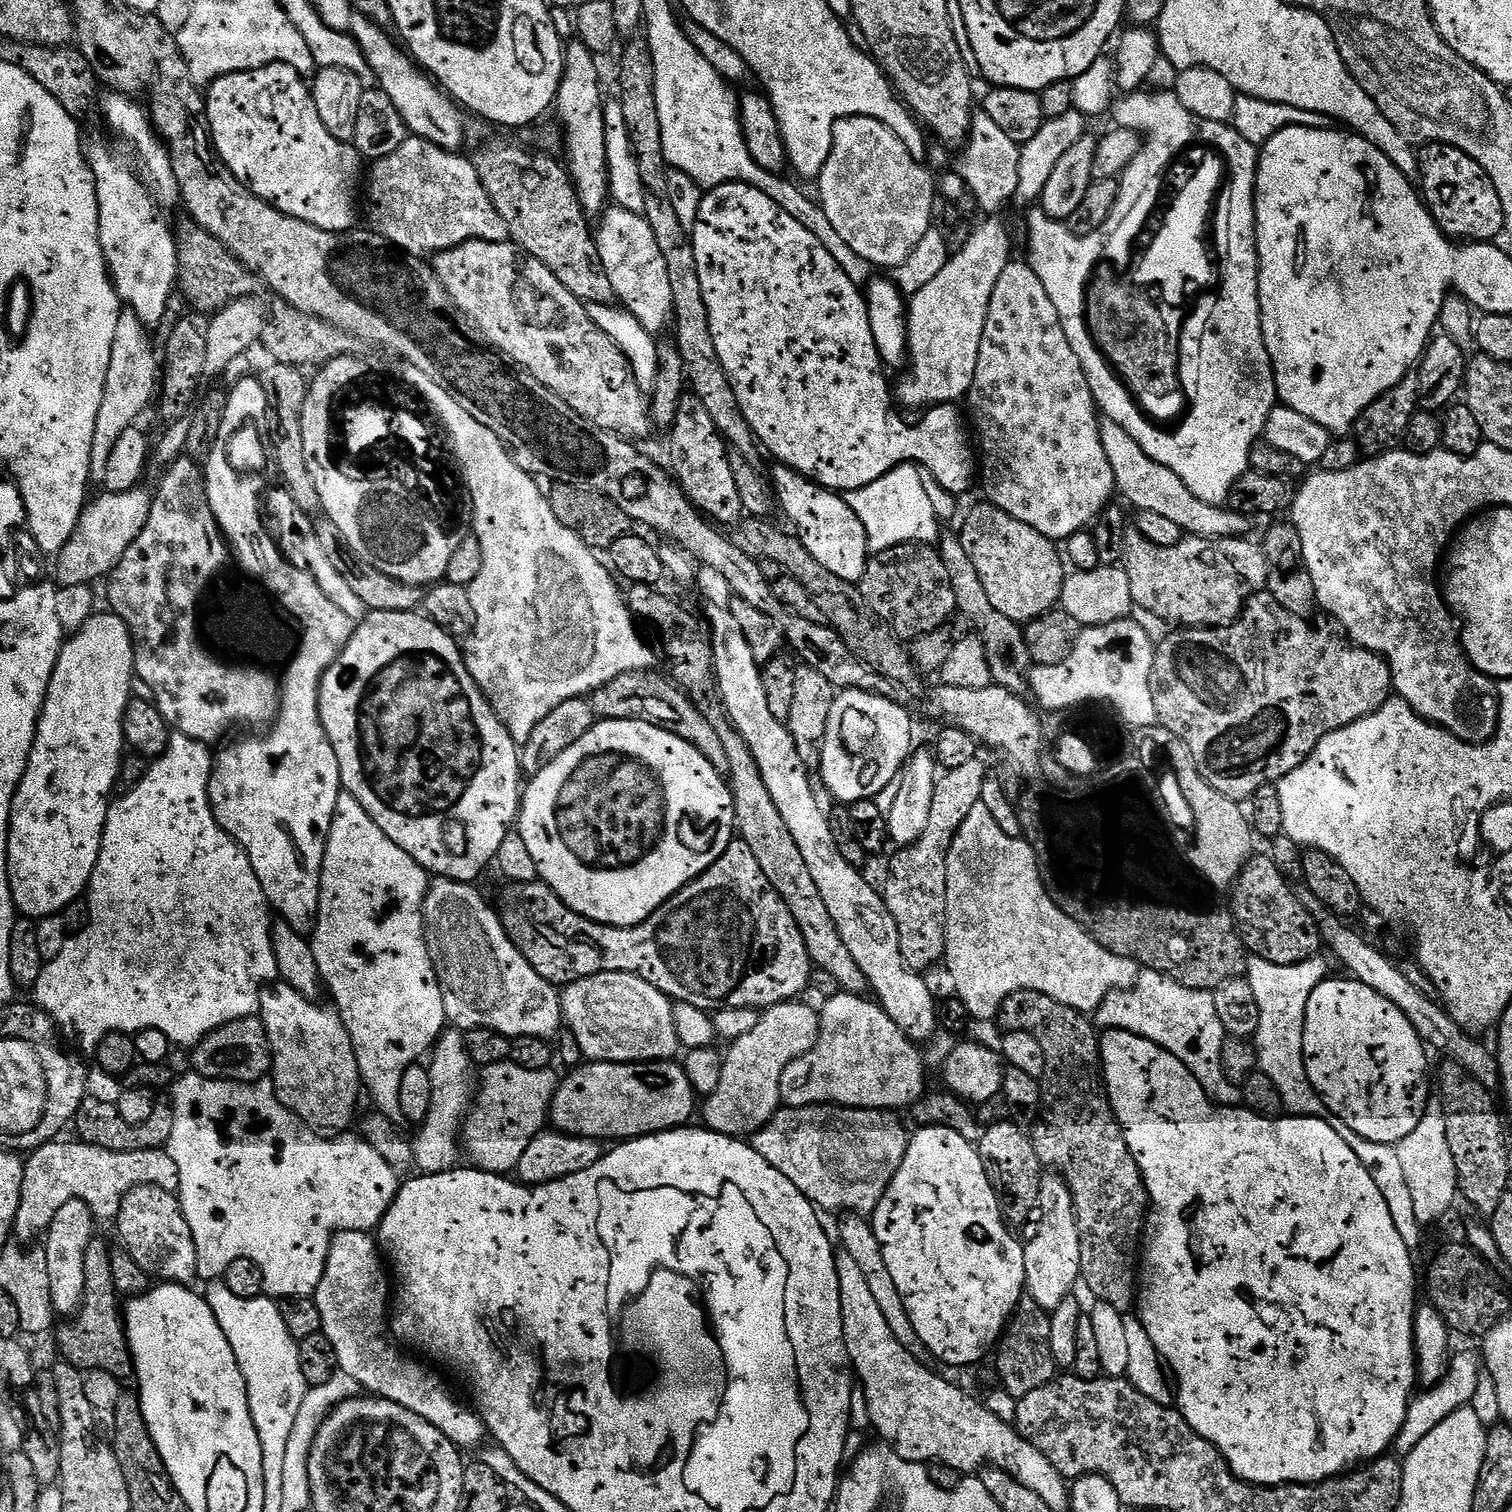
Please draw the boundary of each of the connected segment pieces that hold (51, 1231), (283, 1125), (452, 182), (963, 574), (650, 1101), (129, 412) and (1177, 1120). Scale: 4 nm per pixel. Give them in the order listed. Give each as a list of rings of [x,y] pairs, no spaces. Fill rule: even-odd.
[[[75,1199],[58,1210],[44,1233],[42,1247],[50,1277],[51,1304],[59,1317],[73,1317],[84,1300],[86,1249],[95,1237],[94,1226],[96,1219],[90,1208],[80,1199]]]
[[[189,1074],[179,1080],[180,1077],[170,1088],[170,1093],[172,1092],[170,1103],[174,1110],[174,1134],[170,1134],[166,1151],[170,1154],[170,1158],[174,1158],[174,1166],[178,1166],[178,1182],[180,1183],[178,1199],[182,1214],[190,1226],[190,1234],[194,1234],[194,1246],[198,1254],[197,1277],[201,1281],[204,1279],[204,1282],[219,1281],[223,1277],[226,1266],[230,1266],[230,1262],[238,1262],[238,1258],[250,1258],[250,1262],[258,1262],[258,1270],[262,1270],[264,1290],[269,1297],[312,1296],[318,1282],[322,1282],[322,1274],[333,1236],[339,1232],[370,1232],[379,1227],[386,1210],[397,1196],[400,1185],[397,1169],[392,1168],[357,1133],[354,1135],[354,1132],[343,1132],[328,1137],[304,1124],[297,1115],[286,1110],[286,1106],[282,1106],[271,1079],[259,1080],[257,1084],[235,1084],[233,1080],[207,1080],[204,1076]]]
[[[410,136],[406,142],[394,151],[387,155],[386,158],[377,160],[373,163],[372,174],[370,176],[370,222],[371,229],[379,233],[380,236],[386,238],[390,243],[409,257],[426,258],[436,255],[437,252],[444,252],[447,249],[456,248],[470,240],[482,240],[490,242],[509,241],[509,231],[506,227],[506,222],[494,208],[494,204],[490,202],[489,195],[486,194],[485,187],[482,186],[481,179],[478,178],[477,171],[471,159],[460,157],[460,154],[454,153],[449,149],[440,148],[438,145],[430,142],[428,139]]]
[[[945,531],[938,541],[938,551],[942,562],[946,562],[946,574],[950,574],[950,586],[954,586],[954,598],[959,615],[970,625],[971,631],[980,637],[986,646],[986,658],[990,662],[990,674],[997,685],[1015,694],[1024,694],[1030,688],[1030,673],[1034,667],[1028,647],[1024,641],[1023,627],[1017,621],[1006,618],[994,610],[994,602],[978,578],[978,569],[962,547],[959,535],[955,531]]]
[[[658,1060],[655,1064],[606,1064],[588,1062],[573,1068],[568,1077],[559,1081],[552,1099],[550,1124],[555,1131],[571,1136],[585,1136],[601,1142],[623,1142],[637,1136],[652,1136],[656,1132],[666,1132],[687,1125],[692,1111],[697,1111],[698,1097],[686,1078],[683,1063],[672,1060]]]
[[[127,310],[121,311],[118,318],[118,330],[114,330],[114,347],[110,349],[110,370],[106,370],[106,390],[102,394],[102,410],[98,410],[98,422],[94,422],[94,442],[90,446],[90,466],[92,467],[92,480],[102,482],[106,478],[106,466],[110,463],[110,454],[114,450],[115,444],[118,443],[118,438],[122,438],[122,434],[126,434],[126,430],[130,430],[137,423],[136,420],[148,408],[148,403],[153,403],[154,397],[158,392],[158,381],[162,375],[162,364],[158,359],[158,348],[152,345],[152,336],[150,333],[149,325],[143,324],[133,312]]]
[[[1117,1028],[1105,1031],[1100,1036],[1100,1063],[1104,1074],[1104,1082],[1108,1089],[1108,1101],[1116,1111],[1116,1121],[1122,1126],[1126,1146],[1130,1146],[1130,1154],[1134,1154],[1134,1162],[1138,1162],[1138,1170],[1144,1175],[1144,1185],[1148,1191],[1148,1203],[1150,1211],[1146,1217],[1146,1223],[1142,1233],[1142,1263],[1138,1268],[1138,1315],[1146,1334],[1150,1334],[1150,1342],[1158,1350],[1160,1359],[1164,1361],[1171,1379],[1174,1381],[1174,1400],[1178,1405],[1178,1411],[1184,1415],[1186,1422],[1206,1442],[1210,1442],[1226,1458],[1230,1470],[1241,1480],[1257,1486],[1275,1486],[1278,1484],[1321,1484],[1324,1480],[1330,1480],[1333,1476],[1345,1475],[1349,1470],[1355,1469],[1361,1462],[1371,1462],[1385,1455],[1395,1445],[1396,1435],[1402,1430],[1406,1422],[1408,1405],[1414,1399],[1412,1387],[1417,1387],[1416,1374],[1416,1268],[1412,1265],[1413,1249],[1402,1242],[1402,1234],[1394,1227],[1394,1217],[1386,1207],[1386,1198],[1382,1198],[1382,1190],[1374,1178],[1370,1178],[1370,1170],[1358,1162],[1358,1154],[1346,1146],[1343,1138],[1337,1134],[1326,1122],[1309,1116],[1281,1115],[1279,1118],[1260,1116],[1251,1108],[1225,1108],[1217,1106],[1209,1100],[1198,1078],[1174,1058],[1164,1048],[1159,1048],[1154,1042],[1142,1038],[1138,1034],[1123,1032]]]

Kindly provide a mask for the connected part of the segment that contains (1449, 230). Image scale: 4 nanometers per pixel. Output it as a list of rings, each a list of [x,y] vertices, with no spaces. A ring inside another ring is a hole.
[[[1434,143],[1423,145],[1419,149],[1418,159],[1420,162],[1419,191],[1445,236],[1455,238],[1460,242],[1492,242],[1497,239],[1496,235],[1504,232],[1504,215],[1502,202],[1498,198],[1498,190],[1494,190],[1494,182],[1490,182],[1486,170],[1482,170],[1482,166],[1478,166],[1478,162],[1470,158],[1470,154],[1449,144]]]

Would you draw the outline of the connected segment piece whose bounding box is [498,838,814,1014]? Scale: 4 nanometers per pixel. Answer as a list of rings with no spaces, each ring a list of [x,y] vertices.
[[[741,838],[733,839],[727,850],[722,854],[722,858],[714,861],[697,880],[691,880],[682,891],[674,893],[649,920],[643,920],[641,924],[636,924],[633,928],[615,928],[612,924],[599,924],[593,920],[587,920],[585,916],[577,914],[574,909],[568,908],[566,902],[562,902],[558,893],[549,884],[543,883],[539,879],[530,881],[528,884],[509,883],[507,887],[508,889],[500,896],[500,904],[498,903],[500,921],[506,930],[506,934],[514,942],[517,950],[524,955],[526,962],[530,962],[530,966],[534,966],[534,970],[538,970],[538,974],[542,978],[546,978],[546,982],[557,986],[567,986],[603,972],[638,974],[638,978],[646,978],[646,982],[650,982],[650,986],[658,986],[658,990],[662,990],[662,994],[666,994],[669,1000],[677,1004],[698,1006],[698,1010],[715,1014],[727,1008],[767,1010],[773,1008],[775,1004],[795,1001],[797,998],[803,997],[800,995],[807,990],[808,983],[812,980],[814,965],[806,950],[806,942],[802,938],[790,910],[786,910],[786,902],[782,902],[778,890],[774,890],[774,886],[770,886],[766,874],[762,872],[762,867],[758,866],[758,861],[754,858],[753,851]]]

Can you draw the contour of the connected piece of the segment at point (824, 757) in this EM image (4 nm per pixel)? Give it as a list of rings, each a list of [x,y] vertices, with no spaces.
[[[860,689],[841,691],[830,710],[830,722],[826,722],[826,738],[820,751],[818,775],[824,779],[830,795],[844,806],[857,804],[860,800],[871,800],[909,761],[914,752],[912,746],[912,720],[900,704],[895,704],[887,695],[863,692]]]

